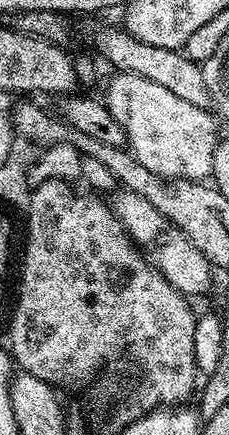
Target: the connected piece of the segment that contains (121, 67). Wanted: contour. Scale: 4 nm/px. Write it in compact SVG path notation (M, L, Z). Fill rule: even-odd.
M112 25L102 26L95 31L94 37L95 52L101 53L112 62L116 73L142 75L143 78L161 84L178 98L185 99L186 103L192 103L199 109L208 109L212 105L212 96L206 87L203 68L181 50L145 44L132 37L123 28L115 29Z

